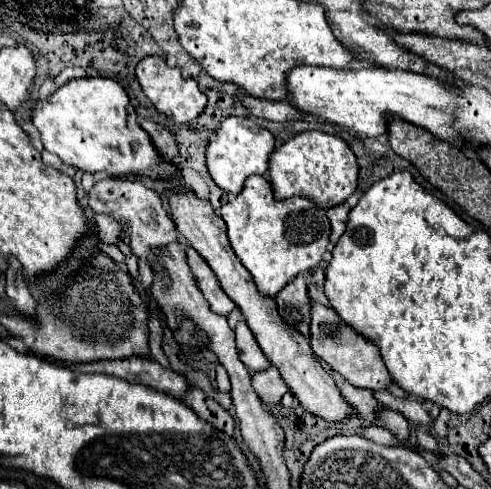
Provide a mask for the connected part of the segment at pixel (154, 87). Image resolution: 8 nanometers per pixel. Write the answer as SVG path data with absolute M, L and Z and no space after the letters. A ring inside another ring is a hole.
M159 55L153 57L145 57L139 65L137 65L137 79L143 87L143 93L151 99L151 103L155 105L155 109L163 115L167 115L169 119L173 119L175 123L189 123L193 119L197 119L207 103L207 97L199 91L197 81L193 77L183 75L183 71L179 67L169 67L167 61Z

